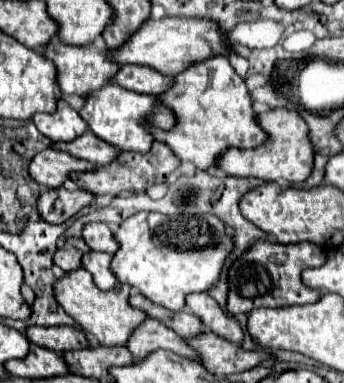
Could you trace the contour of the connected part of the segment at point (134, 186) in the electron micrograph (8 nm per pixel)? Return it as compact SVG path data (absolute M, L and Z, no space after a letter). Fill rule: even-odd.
M153 142L151 150L147 154L141 154L141 152L119 152L111 164L95 168L93 172L77 172L77 176L71 176L71 180L79 188L85 188L87 192L119 196L121 192L145 192L151 184L167 182L171 172L179 164L181 164L179 158L165 144Z

